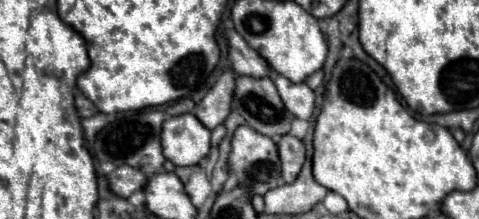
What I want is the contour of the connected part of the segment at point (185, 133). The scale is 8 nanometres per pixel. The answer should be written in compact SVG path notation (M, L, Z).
M194 114L172 116L164 122L160 144L174 166L196 166L210 152L210 130Z

